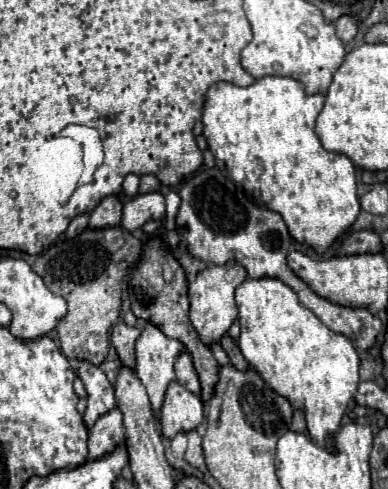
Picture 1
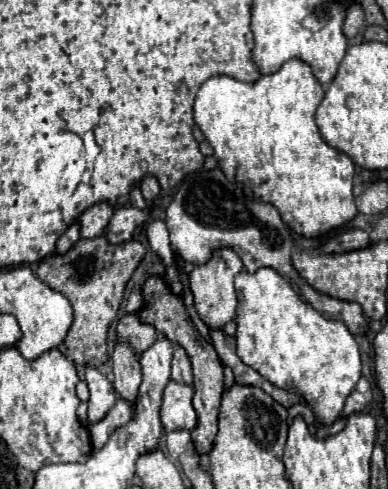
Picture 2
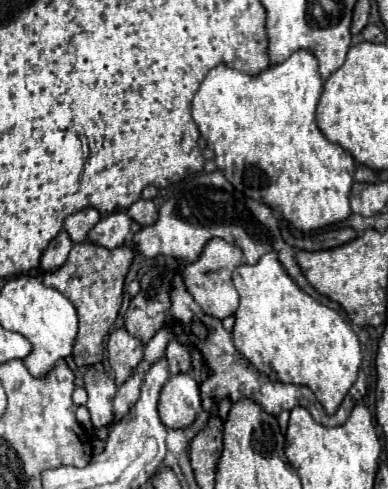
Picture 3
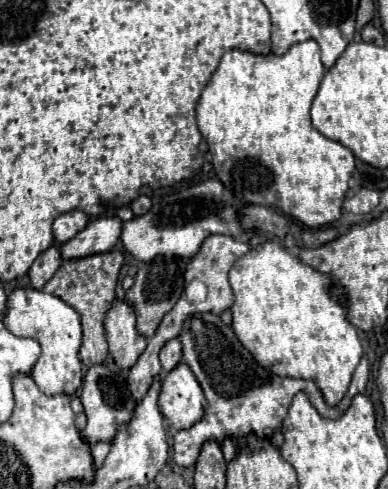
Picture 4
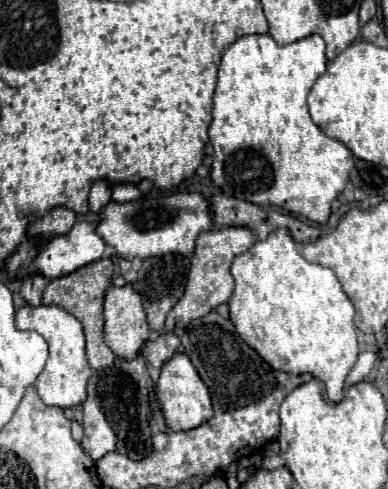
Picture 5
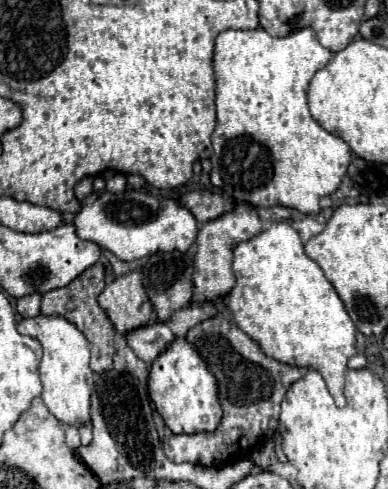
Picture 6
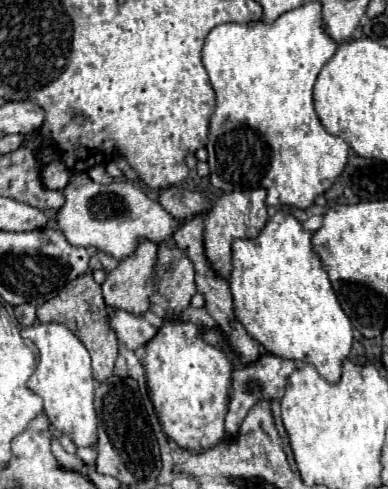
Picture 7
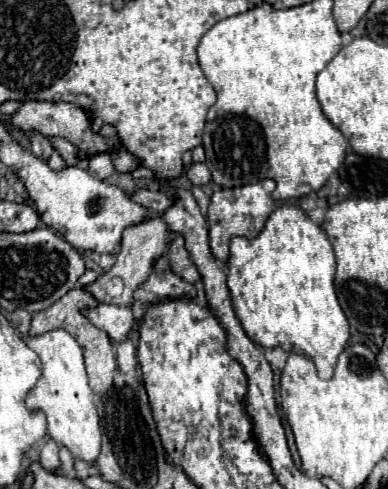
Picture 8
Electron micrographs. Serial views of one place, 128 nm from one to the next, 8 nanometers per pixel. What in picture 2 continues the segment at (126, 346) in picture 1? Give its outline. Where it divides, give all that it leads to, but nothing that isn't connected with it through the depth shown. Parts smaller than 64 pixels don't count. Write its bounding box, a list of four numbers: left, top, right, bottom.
[116,314,158,356]

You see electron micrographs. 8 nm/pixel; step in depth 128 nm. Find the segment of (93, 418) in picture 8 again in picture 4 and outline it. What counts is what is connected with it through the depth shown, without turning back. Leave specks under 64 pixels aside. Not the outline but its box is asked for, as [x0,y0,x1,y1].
[4,288,82,396]

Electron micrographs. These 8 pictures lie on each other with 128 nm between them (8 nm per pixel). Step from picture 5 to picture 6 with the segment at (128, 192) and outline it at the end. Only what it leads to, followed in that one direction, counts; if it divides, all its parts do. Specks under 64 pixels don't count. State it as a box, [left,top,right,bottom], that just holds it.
[106,174,128,192]

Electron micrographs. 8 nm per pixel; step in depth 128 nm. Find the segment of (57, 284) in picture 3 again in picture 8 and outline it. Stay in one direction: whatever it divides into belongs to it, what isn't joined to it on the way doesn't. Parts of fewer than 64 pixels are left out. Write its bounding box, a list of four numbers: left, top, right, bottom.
[30,288,116,394]

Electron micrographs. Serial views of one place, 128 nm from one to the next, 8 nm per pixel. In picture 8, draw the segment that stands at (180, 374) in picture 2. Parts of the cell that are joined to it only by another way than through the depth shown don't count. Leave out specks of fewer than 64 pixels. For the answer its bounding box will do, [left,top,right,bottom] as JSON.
[84,304,136,342]

